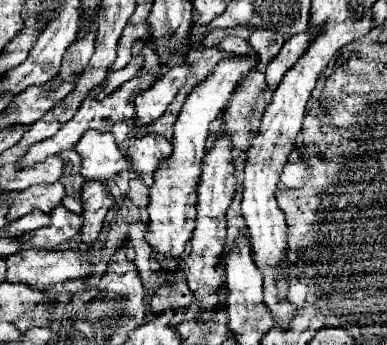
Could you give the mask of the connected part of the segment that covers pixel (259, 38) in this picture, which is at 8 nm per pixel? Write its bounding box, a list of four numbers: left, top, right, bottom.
[249,30,283,72]

